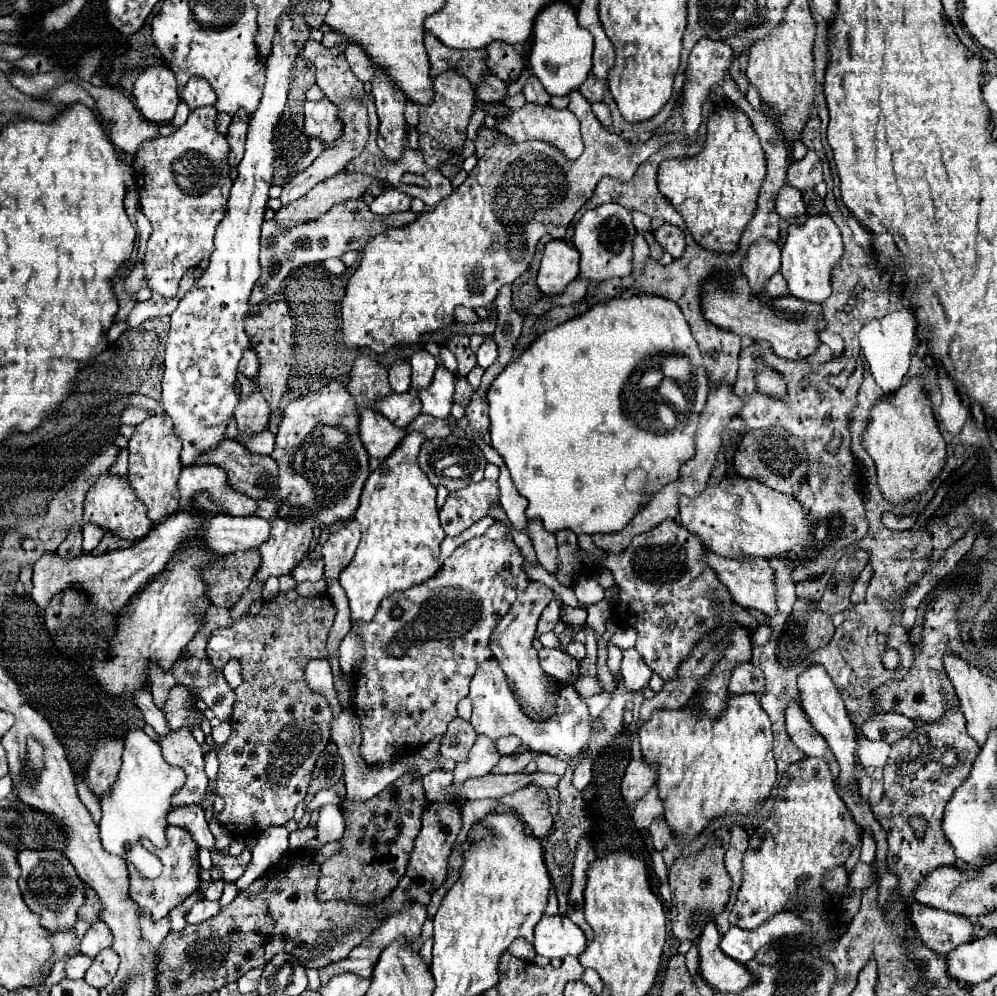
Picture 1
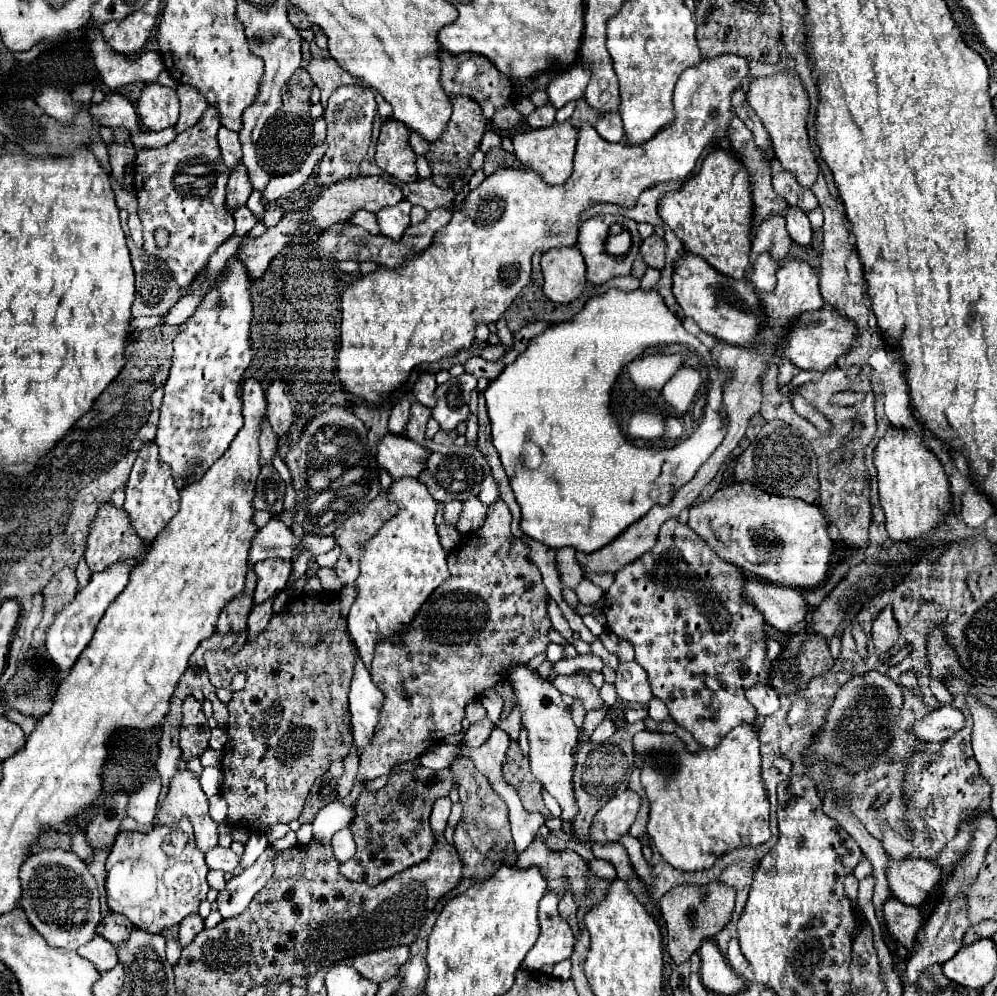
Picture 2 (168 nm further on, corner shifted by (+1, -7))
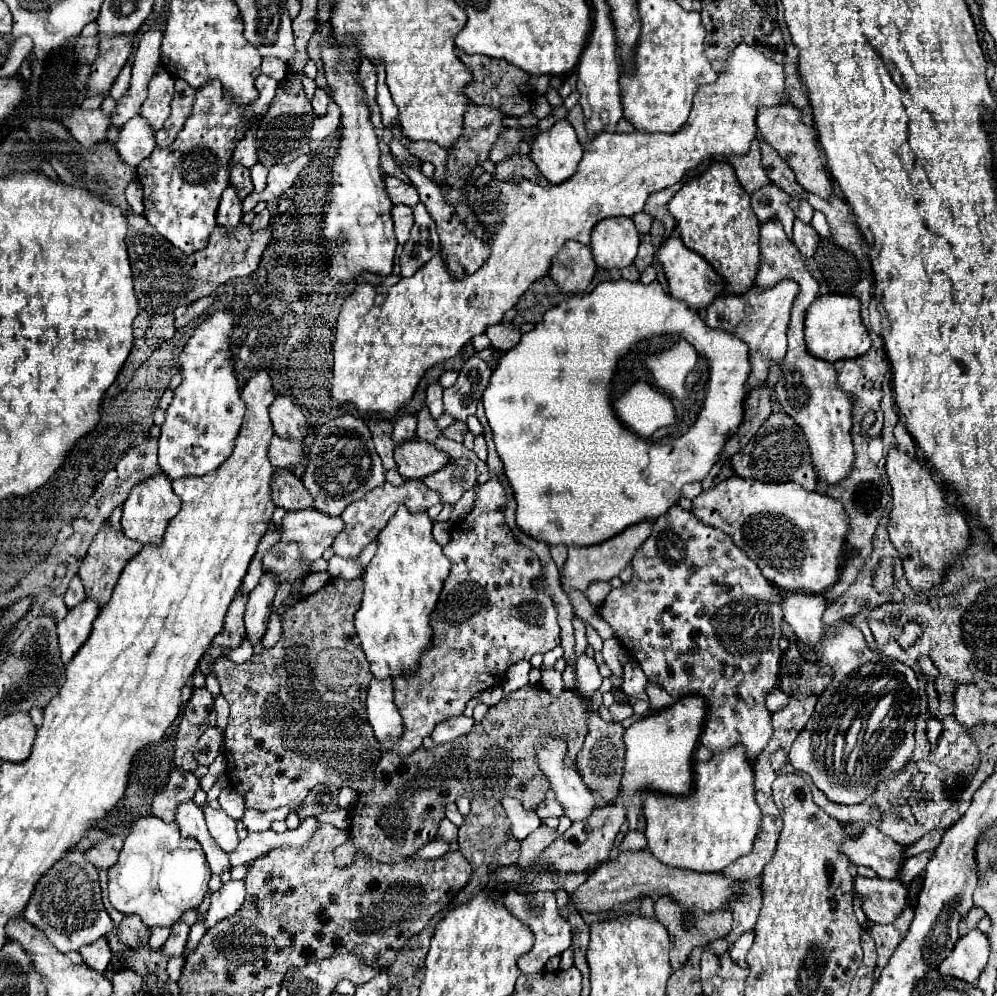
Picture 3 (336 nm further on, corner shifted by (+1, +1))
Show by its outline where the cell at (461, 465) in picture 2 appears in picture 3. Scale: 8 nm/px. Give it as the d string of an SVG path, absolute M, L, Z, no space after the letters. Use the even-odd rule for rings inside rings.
M464 457L462 459L450 459L442 469L424 477L422 481L428 489L436 489L442 495L442 503L456 503L476 483L476 465L472 465L472 461L464 459Z

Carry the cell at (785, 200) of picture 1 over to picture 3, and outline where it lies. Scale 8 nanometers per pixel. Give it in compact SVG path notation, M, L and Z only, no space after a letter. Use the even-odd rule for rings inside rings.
M800 219L794 221L794 237L792 237L792 243L798 247L798 251L804 255L804 257L812 257L816 247L818 247L818 233L814 231L812 225L808 223L802 223Z

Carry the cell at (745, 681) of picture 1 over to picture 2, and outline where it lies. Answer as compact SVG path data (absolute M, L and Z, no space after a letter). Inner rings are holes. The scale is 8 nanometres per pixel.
M760 683L760 685L754 685L754 687L746 689L746 699L756 707L760 717L772 715L780 709L778 693L770 687L770 683Z

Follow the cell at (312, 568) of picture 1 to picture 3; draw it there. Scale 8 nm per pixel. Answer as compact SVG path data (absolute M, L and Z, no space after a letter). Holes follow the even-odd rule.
M334 555L330 561L328 561L328 575L332 579L336 577L342 577L342 579L356 579L364 573L364 569L358 565L356 559L344 559L344 557L338 557Z

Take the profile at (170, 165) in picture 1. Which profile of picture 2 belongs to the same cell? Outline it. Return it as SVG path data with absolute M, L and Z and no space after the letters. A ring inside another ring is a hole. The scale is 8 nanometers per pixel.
M214 105L204 111L204 117L192 127L180 133L172 143L160 149L144 149L138 151L134 161L134 189L138 195L138 215L144 225L144 249L150 255L160 257L172 271L174 281L180 287L188 287L196 273L208 263L210 255L234 233L234 219L226 209L226 183L230 177L230 169L224 165L220 147L218 147L218 129L220 129L220 113ZM156 229L166 229L170 233L168 245L160 249L154 241Z

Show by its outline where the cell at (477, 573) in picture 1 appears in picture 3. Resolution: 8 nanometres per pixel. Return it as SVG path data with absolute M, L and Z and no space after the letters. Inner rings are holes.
M492 477L490 481L486 481L486 483L478 489L478 495L476 495L476 501L474 501L474 509L472 509L462 521L456 523L456 527L454 527L454 531L452 531L452 537L450 537L450 543L444 545L444 555L450 559L452 571L450 571L448 579L444 581L440 599L438 599L438 603L436 603L436 609L434 609L434 613L430 615L430 625L432 625L432 631L434 631L432 643L424 649L424 653L420 655L420 661L418 661L416 669L414 669L410 675L400 675L400 677L394 677L394 679L392 679L392 683L394 683L394 697L396 697L394 701L396 701L396 705L398 705L398 709L400 709L400 715L402 715L402 721L404 721L404 733L402 733L402 737L400 737L398 741L388 741L386 747L382 747L384 753L390 751L390 749L392 749L392 751L398 751L402 757L414 753L416 749L422 747L422 739L428 737L438 723L442 723L442 721L446 721L446 719L450 719L450 717L462 715L466 703L468 703L472 697L476 697L478 693L482 693L484 689L488 689L488 687L492 687L492 685L496 685L496 683L500 685L500 683L504 681L504 673L506 673L506 669L508 669L510 665L514 665L516 661L522 661L522 659L528 661L534 653L548 653L550 649L554 649L554 647L560 643L560 627L558 627L558 623L556 623L556 615L558 615L558 613L556 613L556 609L554 609L554 603L552 603L552 599L550 599L544 591L536 591L536 589L532 587L534 579L540 575L538 555L536 555L532 549L528 549L526 545L522 545L522 543L518 543L518 541L514 539L514 535L512 535L512 531L510 531L510 527L508 527L508 523L506 523L506 519L504 519L504 511L506 511L504 489L502 489L500 481L498 481L496 477Z

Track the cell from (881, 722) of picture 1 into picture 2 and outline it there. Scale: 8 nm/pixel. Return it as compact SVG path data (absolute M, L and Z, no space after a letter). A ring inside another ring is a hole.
M948 705L926 715L922 721L914 725L912 731L922 741L946 741L948 737L964 729L964 725L966 725L964 715L956 707Z

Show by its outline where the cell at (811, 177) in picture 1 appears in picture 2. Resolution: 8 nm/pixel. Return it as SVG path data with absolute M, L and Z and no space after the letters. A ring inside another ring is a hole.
M780 171L772 177L772 185L774 185L774 191L780 199L786 201L788 207L796 207L804 213L810 213L818 207L818 201L814 197L814 193L802 185L798 185L798 181L794 179L792 173L788 171Z

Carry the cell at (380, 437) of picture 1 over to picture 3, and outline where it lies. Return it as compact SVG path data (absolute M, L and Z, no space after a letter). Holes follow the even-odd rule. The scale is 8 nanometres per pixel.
M422 439L402 441L394 447L394 461L404 479L424 479L428 473L448 463L448 455Z

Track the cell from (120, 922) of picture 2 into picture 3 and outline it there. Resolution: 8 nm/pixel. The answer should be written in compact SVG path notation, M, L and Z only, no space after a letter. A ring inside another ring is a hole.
M126 915L118 925L118 939L130 947L148 943L148 927L136 915Z

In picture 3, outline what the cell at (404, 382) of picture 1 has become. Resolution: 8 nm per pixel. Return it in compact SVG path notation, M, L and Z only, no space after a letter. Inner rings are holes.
M406 413L406 415L402 415L400 419L396 419L394 431L392 431L392 439L394 439L396 443L412 439L414 433L416 433L416 415Z

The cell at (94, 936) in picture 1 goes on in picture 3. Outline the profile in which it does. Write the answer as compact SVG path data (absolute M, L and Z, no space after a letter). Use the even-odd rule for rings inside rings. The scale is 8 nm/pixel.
M100 937L100 939L96 939L94 943L84 945L84 947L80 949L80 955L84 957L86 965L90 965L92 969L98 969L100 973L108 971L110 963L112 963L112 949L110 949L106 937Z

